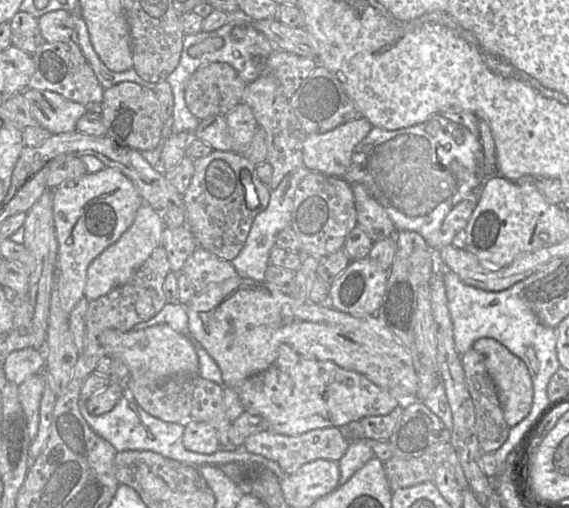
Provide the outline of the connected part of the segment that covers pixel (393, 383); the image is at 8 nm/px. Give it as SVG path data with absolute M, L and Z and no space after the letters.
M241 276L227 279L198 292L185 305L188 315L187 334L217 363L222 374L223 386L234 387L248 377L267 369L275 360L281 344L287 344L302 356L330 361L341 368L364 375L398 398L402 408L419 401L416 398L419 379L411 353L375 315L353 316L328 304L302 302L283 293L266 280L257 281Z

